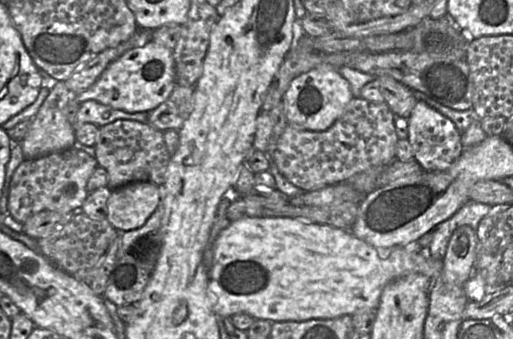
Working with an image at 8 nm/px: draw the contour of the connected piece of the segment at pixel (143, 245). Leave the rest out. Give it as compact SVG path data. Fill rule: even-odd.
M160 201L160 204L156 208L156 210L147 219L143 226L135 230L121 232L121 245L116 257L116 263L114 265L113 270L110 273L105 292L101 297L110 300L117 306L133 304L141 299L144 289L151 278L153 269L155 267L155 264L160 253L162 216L163 216L163 206Z

